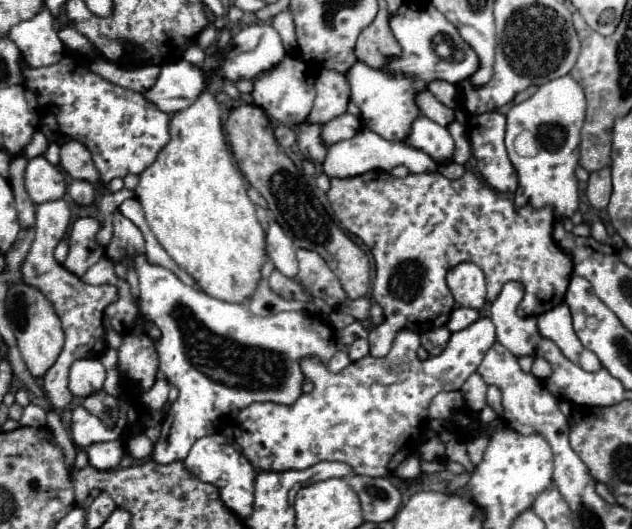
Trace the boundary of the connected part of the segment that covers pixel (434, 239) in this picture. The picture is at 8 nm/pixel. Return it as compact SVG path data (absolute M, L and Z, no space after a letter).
M368 171L364 175L348 179L330 179L330 191L326 193L332 203L334 217L349 233L358 235L374 255L376 279L374 279L374 301L384 309L384 321L374 327L368 335L370 355L384 357L392 347L398 331L412 329L424 333L430 329L444 327L454 309L454 299L446 297L444 277L448 269L462 262L476 263L488 281L488 301L498 297L498 291L508 281L520 281L524 285L524 299L518 305L518 315L542 315L564 301L564 293L572 275L572 259L562 251L554 239L554 209L532 209L530 205L514 209L510 199L502 199L494 193L476 173L466 171L460 179L446 179L440 173L420 173L398 179L386 171Z

